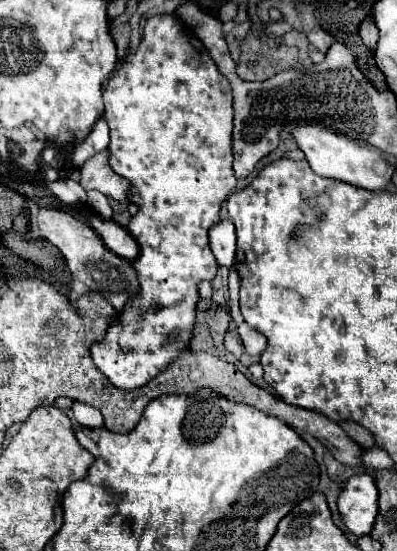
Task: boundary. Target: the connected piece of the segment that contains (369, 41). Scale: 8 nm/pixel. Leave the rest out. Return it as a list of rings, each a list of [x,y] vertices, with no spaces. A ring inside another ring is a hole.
[[[365,18],[365,20],[361,22],[359,34],[361,34],[361,38],[363,38],[363,44],[365,44],[369,50],[375,50],[377,40],[379,40],[379,30],[377,30],[373,18]]]

